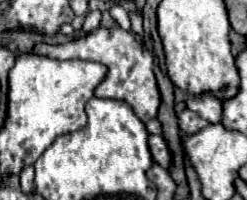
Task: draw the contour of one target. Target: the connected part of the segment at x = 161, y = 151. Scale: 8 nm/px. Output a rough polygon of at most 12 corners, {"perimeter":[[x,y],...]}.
{"perimeter":[[150,135],[148,145],[160,167],[172,167],[172,151],[162,135]]}

